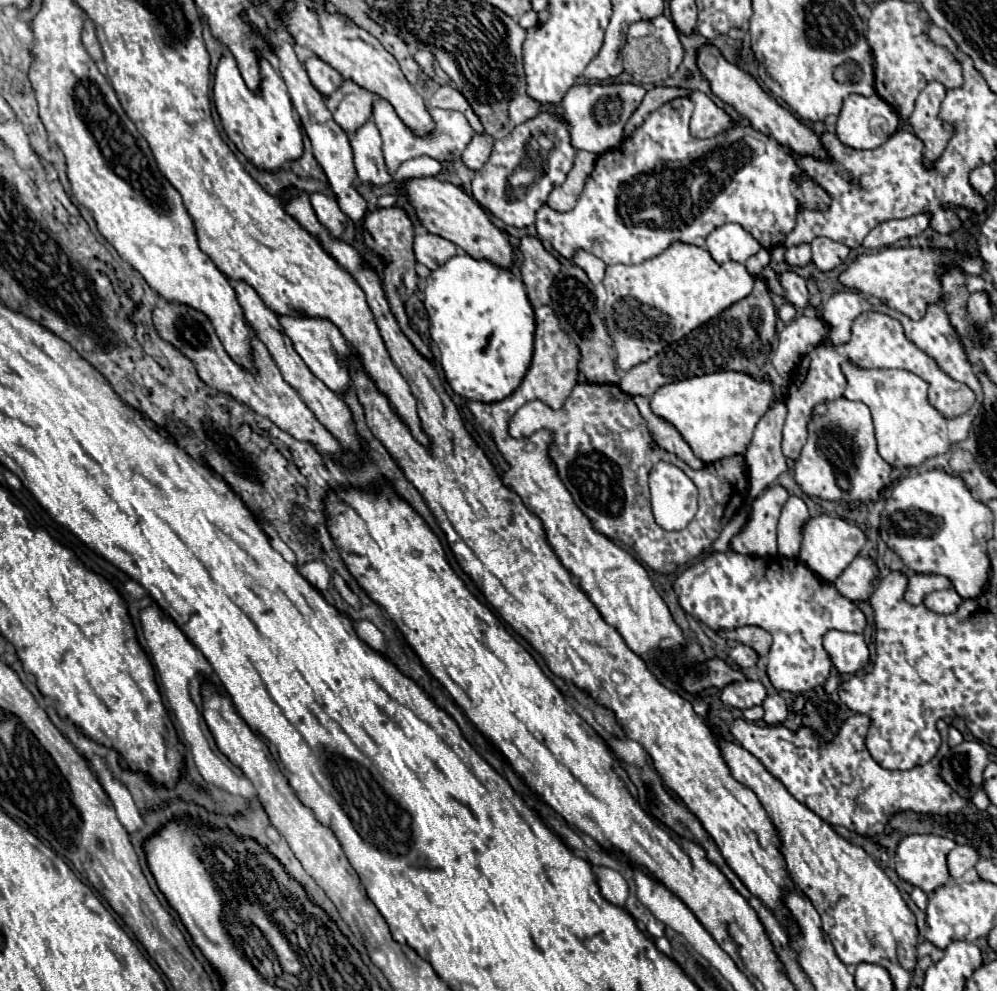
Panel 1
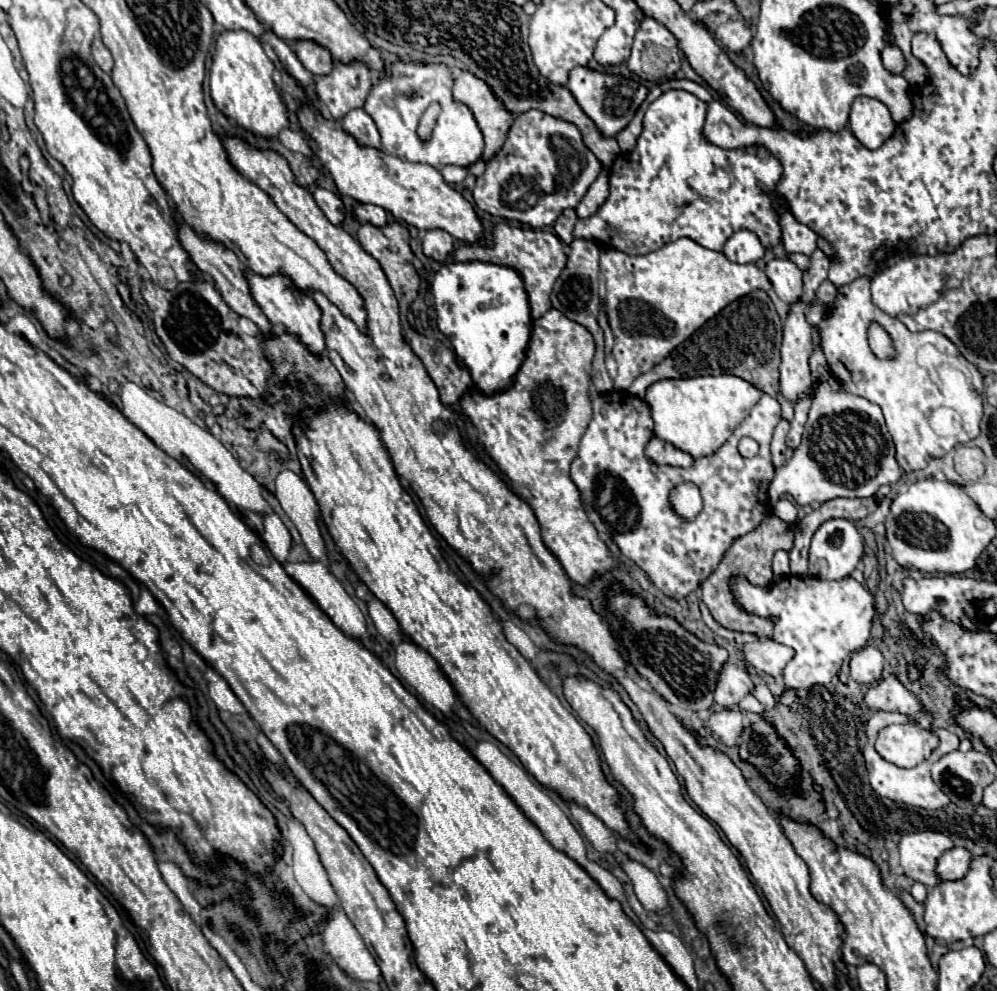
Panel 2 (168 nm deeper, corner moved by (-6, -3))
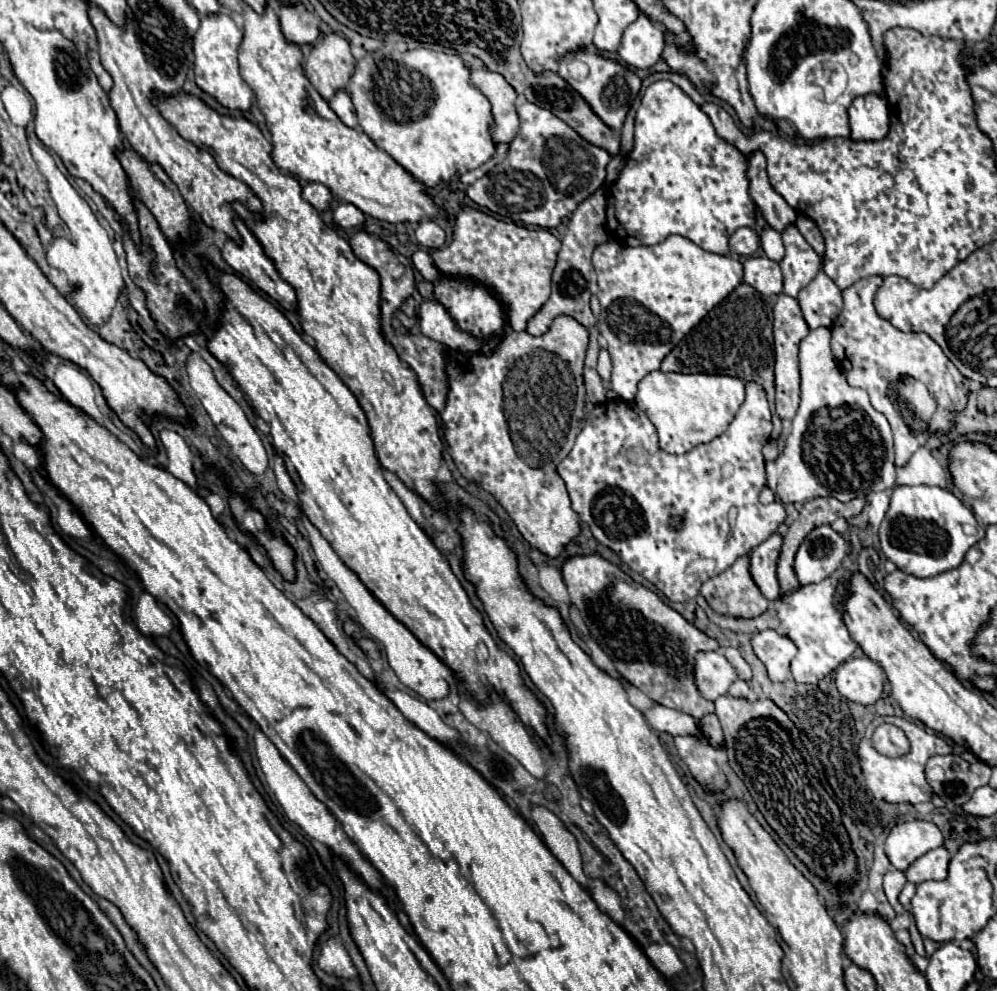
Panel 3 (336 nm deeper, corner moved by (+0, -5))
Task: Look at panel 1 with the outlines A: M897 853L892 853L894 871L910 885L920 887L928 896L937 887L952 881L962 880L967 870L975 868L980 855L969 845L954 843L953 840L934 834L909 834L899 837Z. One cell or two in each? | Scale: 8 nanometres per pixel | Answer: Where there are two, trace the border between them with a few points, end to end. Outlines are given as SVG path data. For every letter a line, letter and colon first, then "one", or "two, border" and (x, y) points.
A: two, border (956, 844), (946, 855), (946, 868), (953, 880)

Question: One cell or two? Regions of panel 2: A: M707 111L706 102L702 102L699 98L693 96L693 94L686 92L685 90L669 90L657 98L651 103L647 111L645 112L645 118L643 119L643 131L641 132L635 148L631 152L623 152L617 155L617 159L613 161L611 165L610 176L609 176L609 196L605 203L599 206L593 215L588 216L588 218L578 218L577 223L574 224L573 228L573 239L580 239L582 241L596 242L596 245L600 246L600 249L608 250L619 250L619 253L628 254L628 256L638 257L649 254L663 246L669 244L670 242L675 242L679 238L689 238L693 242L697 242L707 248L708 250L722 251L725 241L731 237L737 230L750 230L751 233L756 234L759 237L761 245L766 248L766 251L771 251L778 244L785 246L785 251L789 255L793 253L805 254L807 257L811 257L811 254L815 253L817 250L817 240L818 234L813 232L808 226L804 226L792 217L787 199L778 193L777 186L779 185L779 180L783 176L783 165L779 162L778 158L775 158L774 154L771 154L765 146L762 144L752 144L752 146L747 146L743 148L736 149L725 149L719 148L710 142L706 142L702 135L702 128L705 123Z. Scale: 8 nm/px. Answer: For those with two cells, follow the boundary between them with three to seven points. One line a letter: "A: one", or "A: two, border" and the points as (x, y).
A: two, border (789, 211), (783, 208), (779, 211), (782, 242)

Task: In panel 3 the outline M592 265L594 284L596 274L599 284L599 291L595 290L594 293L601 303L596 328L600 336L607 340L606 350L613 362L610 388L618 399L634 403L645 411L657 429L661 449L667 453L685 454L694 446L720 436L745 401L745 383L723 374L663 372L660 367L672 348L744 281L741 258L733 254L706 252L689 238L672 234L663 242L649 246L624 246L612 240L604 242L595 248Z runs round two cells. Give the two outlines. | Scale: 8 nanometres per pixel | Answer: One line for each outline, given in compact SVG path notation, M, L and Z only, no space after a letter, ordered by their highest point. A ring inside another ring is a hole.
M672 234L666 240L649 246L624 246L608 241L595 248L592 255L594 284L597 274L599 291L595 295L601 303L601 312L596 328L607 340L611 355L612 377L610 388L623 402L634 403L637 386L649 372L660 369L663 360L692 328L707 315L714 306L722 302L738 284L743 282L742 260L733 254L720 255L706 252L689 238Z
M659 369L657 371L649 372L649 374L646 374L646 376L641 379L637 386L637 393L635 393L634 404L636 404L640 410L644 410L646 416L651 420L651 423L655 425L661 449L667 453L680 455L689 452L690 449L694 448L694 446L697 446L698 444L710 442L713 438L717 438L717 436L720 436L721 433L725 432L725 429L727 429L727 426L729 426L730 422L735 417L735 414L737 414L737 409L741 407L741 404L745 401L745 395L745 383L741 381L741 379L733 376L726 376L723 374L663 372Z

